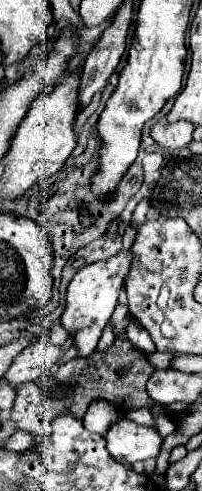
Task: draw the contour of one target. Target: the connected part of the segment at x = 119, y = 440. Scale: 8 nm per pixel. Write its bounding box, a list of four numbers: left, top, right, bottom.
[104,419,162,463]

